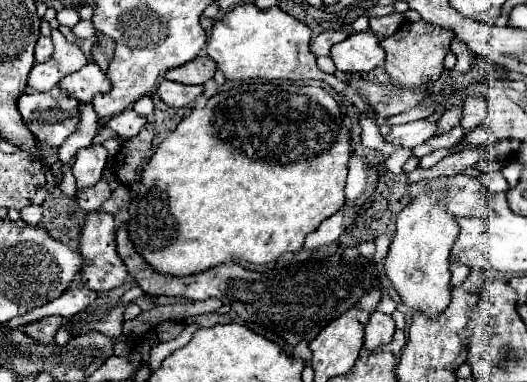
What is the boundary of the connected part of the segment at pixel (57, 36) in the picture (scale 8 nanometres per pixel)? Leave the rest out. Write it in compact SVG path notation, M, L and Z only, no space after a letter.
M54 29L52 31L52 43L54 43L54 55L50 61L34 65L28 75L28 85L38 91L50 91L58 81L86 65L86 57L80 51L80 47L68 43L64 35Z

